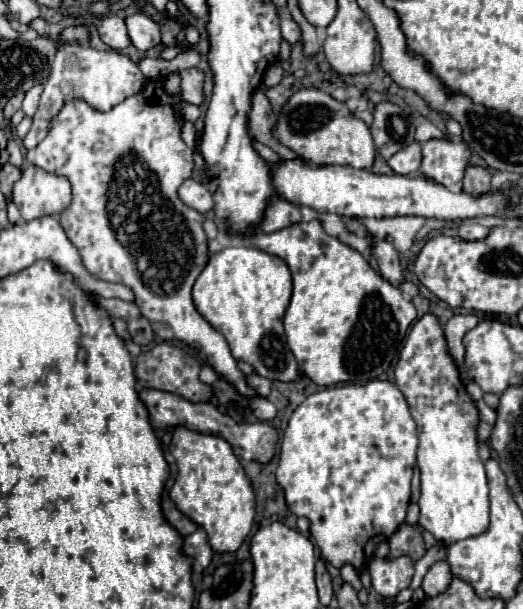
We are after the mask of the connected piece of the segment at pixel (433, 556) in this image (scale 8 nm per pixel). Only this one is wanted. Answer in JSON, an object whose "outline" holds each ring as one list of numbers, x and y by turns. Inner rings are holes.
{"outline":[[435,546,426,551,426,554,415,563,415,574,410,584,412,591,421,586,421,580,423,580,426,571,437,561,444,560,446,558,446,549,442,546]]}

